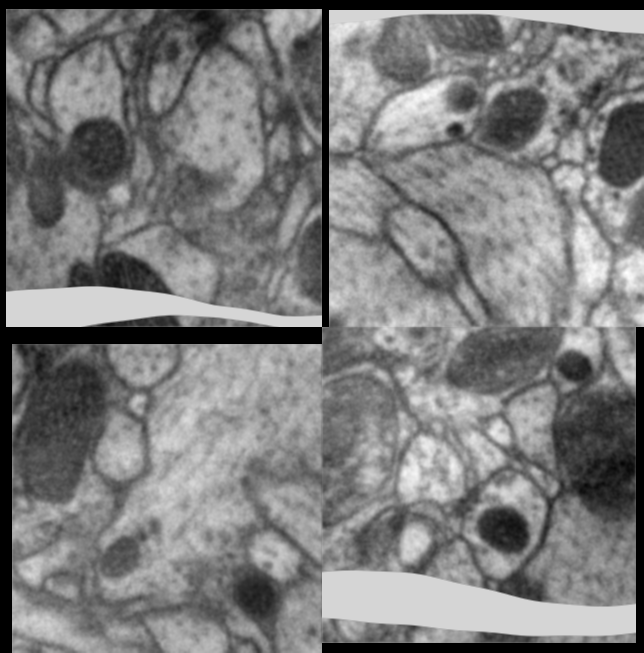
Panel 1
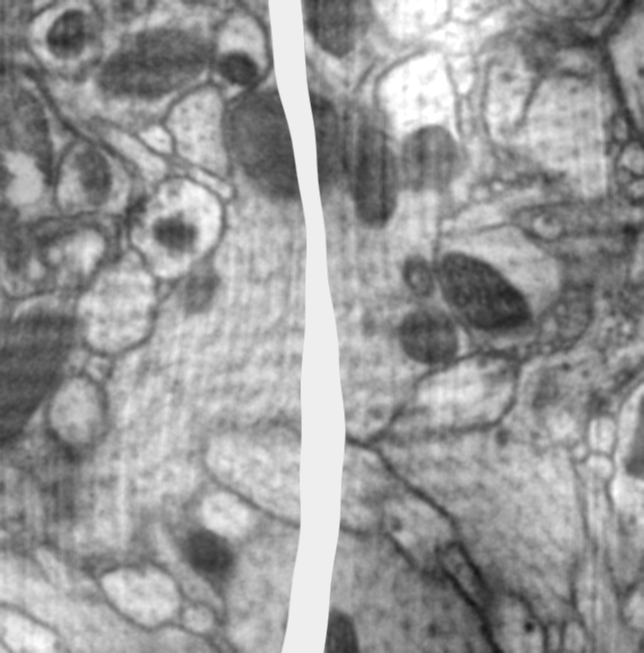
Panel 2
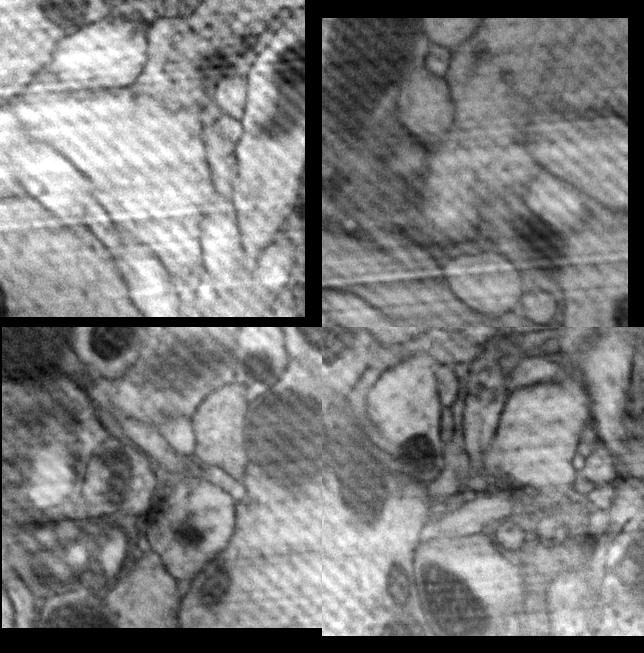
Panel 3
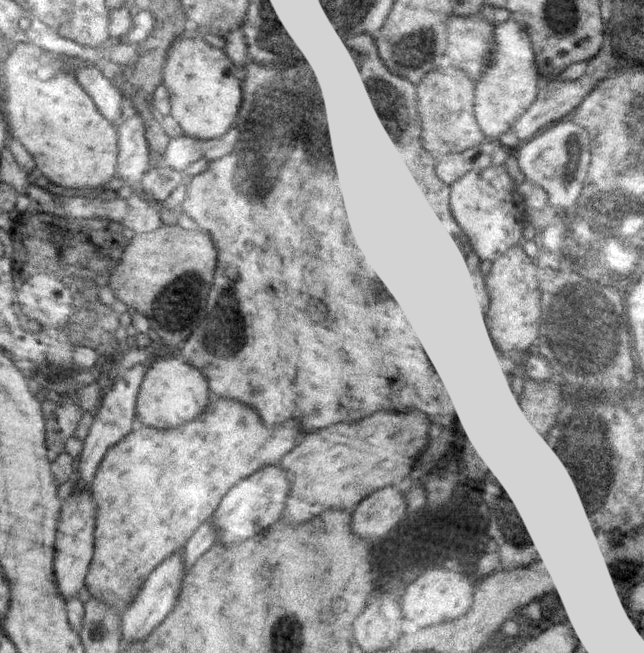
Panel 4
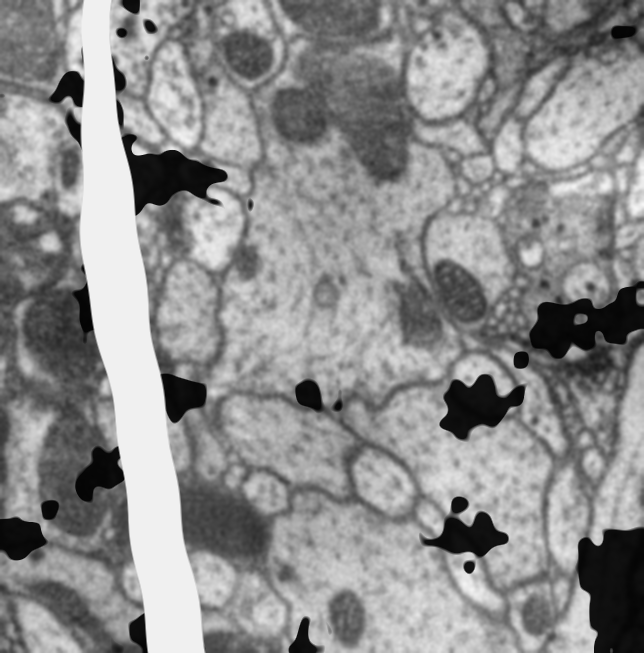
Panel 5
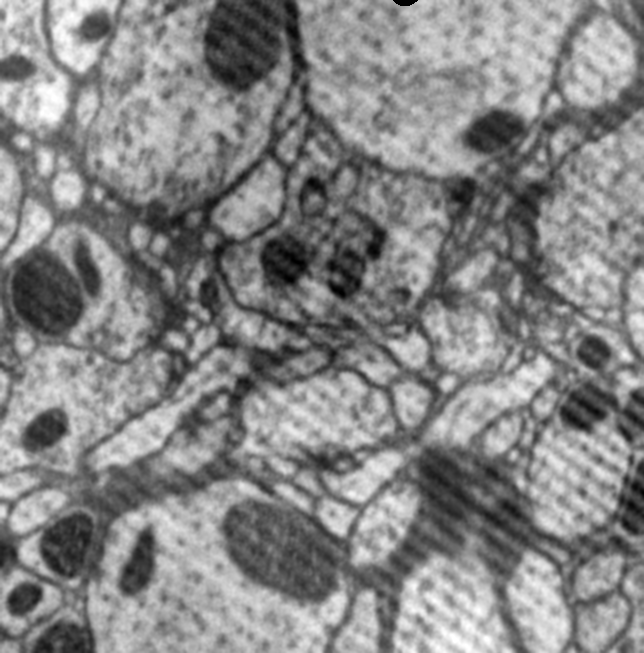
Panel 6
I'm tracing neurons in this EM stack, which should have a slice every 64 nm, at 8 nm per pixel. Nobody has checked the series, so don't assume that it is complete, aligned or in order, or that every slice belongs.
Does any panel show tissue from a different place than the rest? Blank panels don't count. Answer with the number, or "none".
6

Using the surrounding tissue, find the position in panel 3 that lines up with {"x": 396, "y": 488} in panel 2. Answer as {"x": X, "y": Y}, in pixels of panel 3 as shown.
{"x": 38, "y": 152}

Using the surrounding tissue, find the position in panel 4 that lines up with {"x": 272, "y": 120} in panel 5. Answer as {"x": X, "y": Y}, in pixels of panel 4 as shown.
{"x": 402, "y": 110}

